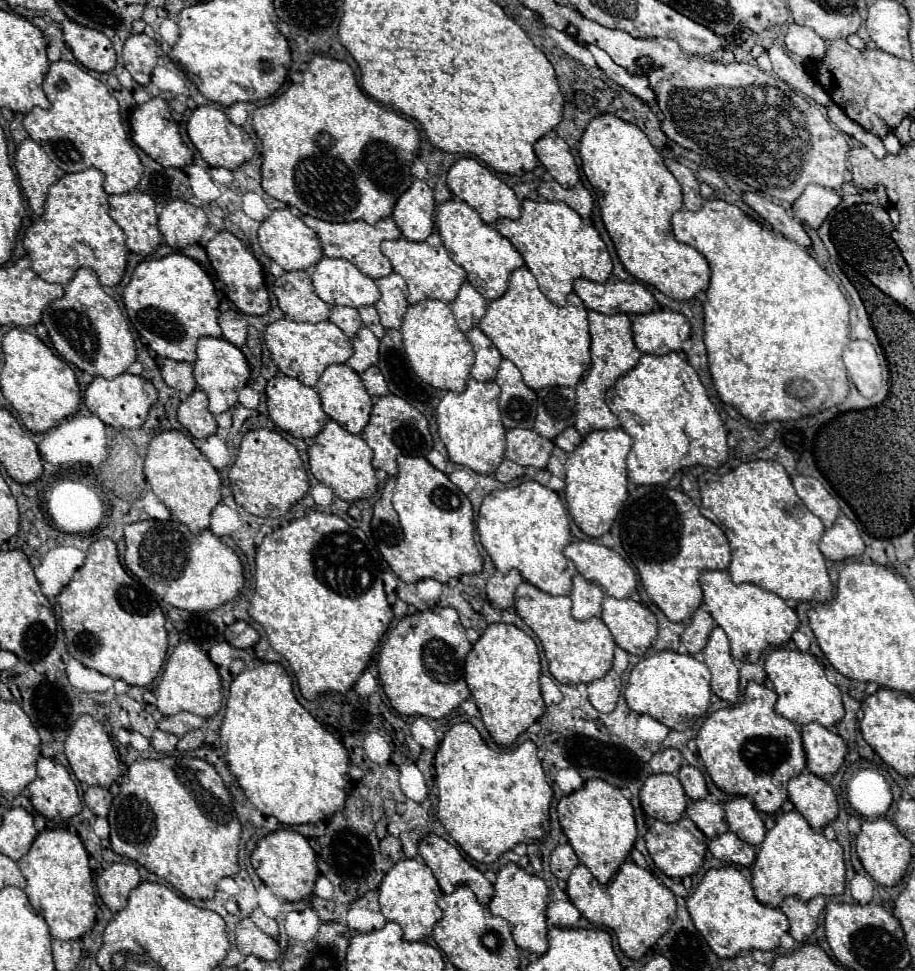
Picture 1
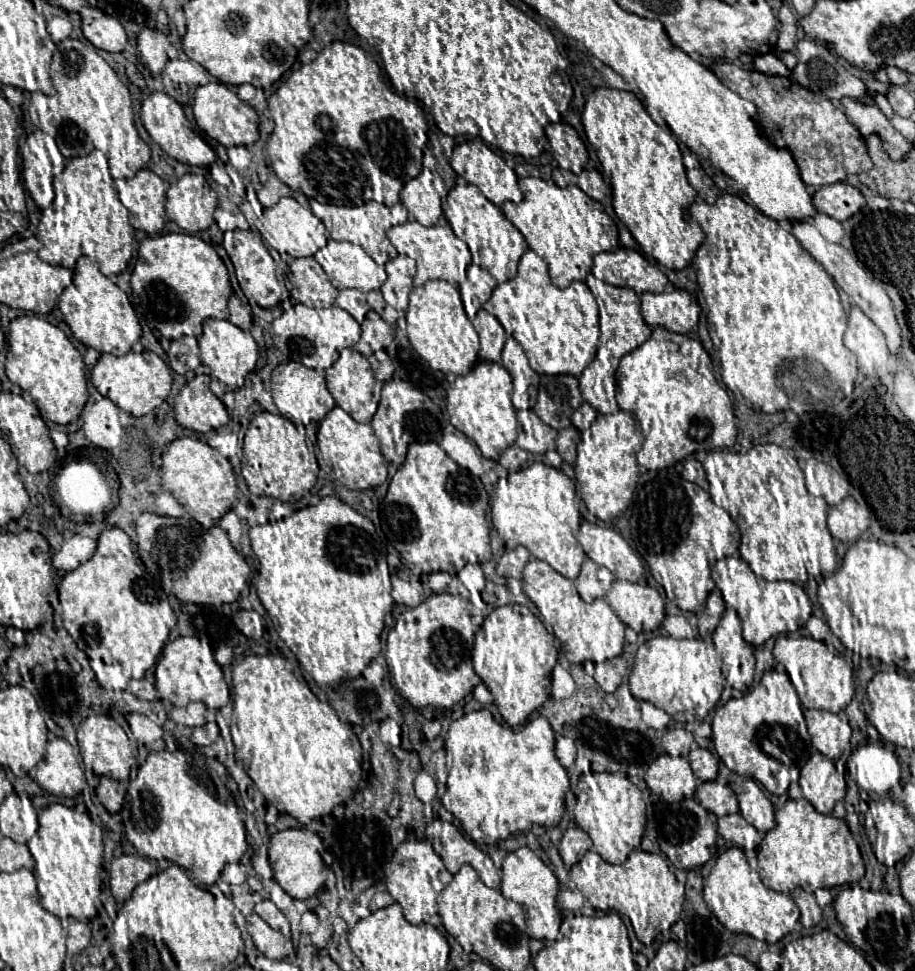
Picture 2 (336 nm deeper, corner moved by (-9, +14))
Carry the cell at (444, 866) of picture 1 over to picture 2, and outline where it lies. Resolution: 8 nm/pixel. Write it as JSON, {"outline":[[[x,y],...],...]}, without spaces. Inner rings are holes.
{"outline":[[[435,818],[426,827],[426,833],[450,873],[456,873],[464,863],[468,863],[474,867],[486,887],[500,889],[500,873],[494,867],[490,855],[474,845],[474,841],[464,837],[452,823]]]}

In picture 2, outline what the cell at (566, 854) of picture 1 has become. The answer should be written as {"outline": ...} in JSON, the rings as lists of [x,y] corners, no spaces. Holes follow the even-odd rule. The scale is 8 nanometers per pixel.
{"outline":[[[570,827],[566,829],[562,841],[560,841],[560,857],[564,861],[564,865],[570,869],[574,863],[578,863],[586,851],[592,849],[592,841],[586,835],[586,831],[578,829],[578,827]]]}

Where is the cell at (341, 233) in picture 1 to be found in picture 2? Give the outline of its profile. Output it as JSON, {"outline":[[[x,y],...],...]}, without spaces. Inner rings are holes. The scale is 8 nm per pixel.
{"outline":[[[309,199],[312,213],[326,225],[330,238],[336,241],[350,241],[354,245],[360,245],[378,265],[386,265],[386,261],[394,259],[398,255],[396,247],[388,241],[386,233],[395,225],[402,225],[408,221],[408,211],[404,205],[398,203],[392,207],[380,205],[376,201],[368,201],[360,207],[336,207],[328,203],[318,203],[315,199]]]}

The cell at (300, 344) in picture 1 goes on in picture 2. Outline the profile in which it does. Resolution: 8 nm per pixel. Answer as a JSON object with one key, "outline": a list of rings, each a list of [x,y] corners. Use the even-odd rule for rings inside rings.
{"outline":[[[296,303],[290,311],[282,313],[272,323],[274,331],[274,347],[290,361],[304,363],[310,369],[316,369],[318,373],[324,373],[340,355],[342,349],[354,347],[360,341],[360,325],[358,321],[340,307],[328,307],[328,309],[314,309],[306,307],[302,303]]]}

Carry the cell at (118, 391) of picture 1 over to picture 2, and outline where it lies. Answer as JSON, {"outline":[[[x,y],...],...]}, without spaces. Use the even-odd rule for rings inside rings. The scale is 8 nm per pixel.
{"outline":[[[130,351],[122,357],[104,353],[98,359],[98,363],[94,365],[94,369],[90,371],[90,381],[100,391],[100,395],[108,397],[118,409],[122,409],[134,417],[140,417],[140,415],[150,413],[152,409],[156,409],[170,395],[172,375],[170,375],[168,365],[156,353]]]}

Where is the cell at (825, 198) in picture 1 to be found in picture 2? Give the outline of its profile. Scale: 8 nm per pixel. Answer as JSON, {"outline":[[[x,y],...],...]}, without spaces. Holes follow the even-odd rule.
{"outline":[[[840,181],[840,183],[834,183],[834,185],[820,187],[812,195],[812,203],[814,203],[818,213],[826,213],[836,221],[846,221],[866,201],[864,201],[864,195],[856,187]]]}

